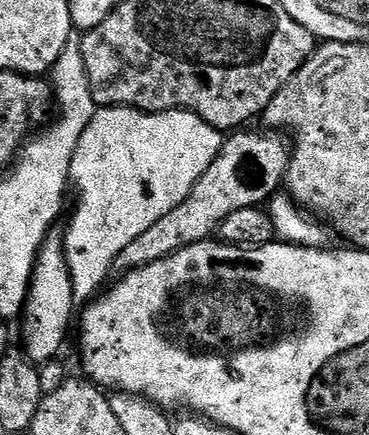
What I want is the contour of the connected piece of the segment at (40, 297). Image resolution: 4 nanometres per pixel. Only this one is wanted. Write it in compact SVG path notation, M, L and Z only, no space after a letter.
M56 238L49 239L41 256L36 260L36 273L32 288L28 292L28 303L22 313L24 320L24 343L22 348L33 362L47 362L57 359L64 348L68 327L72 324L72 311L78 307L76 286L72 269L68 267L68 257L63 243Z

